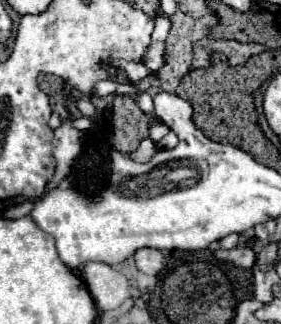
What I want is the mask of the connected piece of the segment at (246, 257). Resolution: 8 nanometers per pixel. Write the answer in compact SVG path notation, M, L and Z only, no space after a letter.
M249 247L217 249L217 251L213 251L213 255L215 255L215 259L219 259L219 261L233 263L233 265L237 265L237 267L245 267L245 269L253 267L253 263L255 263L255 253L253 253L253 249L249 249Z

